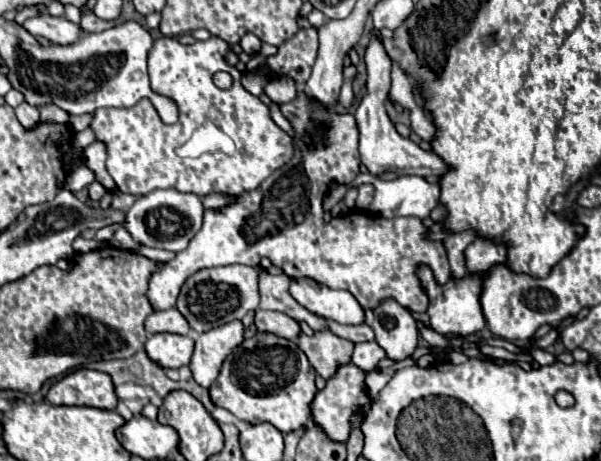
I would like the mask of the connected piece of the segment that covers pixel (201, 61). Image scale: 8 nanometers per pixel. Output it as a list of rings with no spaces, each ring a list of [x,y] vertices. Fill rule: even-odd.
[[[161,37],[155,41],[153,51],[149,53],[151,89],[169,97],[177,105],[179,119],[173,125],[161,121],[149,99],[141,99],[141,103],[129,109],[97,109],[93,113],[89,127],[93,129],[95,139],[101,141],[107,149],[107,171],[119,191],[135,197],[147,195],[155,189],[177,189],[197,197],[211,193],[237,197],[245,191],[257,189],[261,181],[265,181],[273,171],[277,171],[293,157],[291,137],[273,123],[269,107],[241,85],[241,73],[225,59],[229,51],[231,45],[217,37],[197,41],[195,45],[183,45],[177,37]],[[217,71],[225,71],[233,77],[233,85],[229,89],[219,89],[213,83],[213,75]]]

